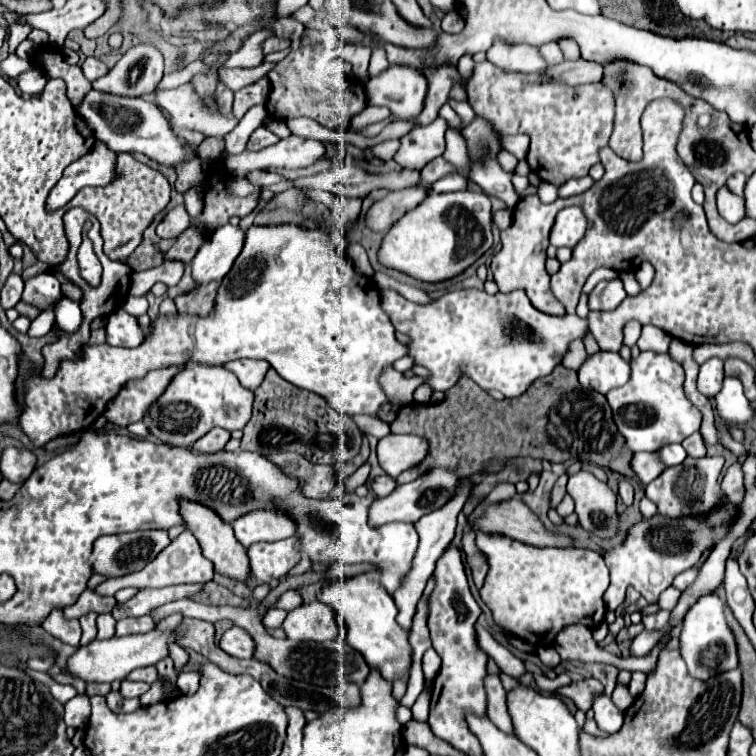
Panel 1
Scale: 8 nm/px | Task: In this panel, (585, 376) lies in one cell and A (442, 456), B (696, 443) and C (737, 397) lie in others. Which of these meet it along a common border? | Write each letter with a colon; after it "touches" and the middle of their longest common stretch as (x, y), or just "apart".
A: touches (587, 388)
B: apart
C: apart

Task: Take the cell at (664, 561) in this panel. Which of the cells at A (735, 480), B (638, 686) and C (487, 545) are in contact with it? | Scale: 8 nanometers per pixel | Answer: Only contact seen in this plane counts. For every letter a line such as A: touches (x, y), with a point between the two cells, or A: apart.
A: touches (731, 503)
B: apart
C: touches (609, 579)

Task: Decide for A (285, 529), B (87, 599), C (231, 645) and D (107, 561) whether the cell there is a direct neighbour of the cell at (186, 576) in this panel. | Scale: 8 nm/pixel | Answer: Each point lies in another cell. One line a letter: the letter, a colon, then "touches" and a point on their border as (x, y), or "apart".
A: apart
B: touches (103, 595)
C: apart
D: touches (143, 566)

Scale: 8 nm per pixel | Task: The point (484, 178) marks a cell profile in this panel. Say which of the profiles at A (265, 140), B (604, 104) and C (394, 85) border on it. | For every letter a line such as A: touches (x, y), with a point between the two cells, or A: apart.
A: apart
B: touches (488, 124)
C: apart

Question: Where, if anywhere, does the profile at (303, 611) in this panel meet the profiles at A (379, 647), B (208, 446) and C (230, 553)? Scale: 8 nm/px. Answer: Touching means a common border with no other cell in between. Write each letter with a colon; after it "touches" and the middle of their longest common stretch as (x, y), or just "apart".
A: touches (333, 612)
B: apart
C: apart

